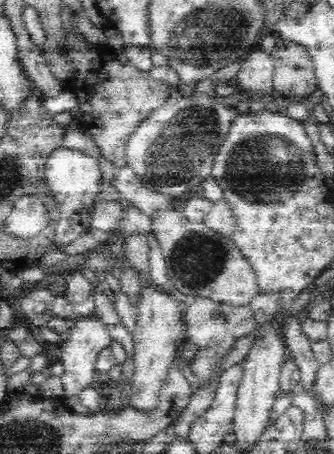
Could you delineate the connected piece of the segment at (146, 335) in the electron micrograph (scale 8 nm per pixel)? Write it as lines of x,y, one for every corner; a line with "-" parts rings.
153,282
140,283
134,311
137,312
137,322
135,322
135,330
132,333
135,352
134,387
132,388
134,391
130,396
129,406
149,411
157,404
161,384
178,355
177,342
185,338
186,327
184,316
173,298
170,298
167,292
161,292

